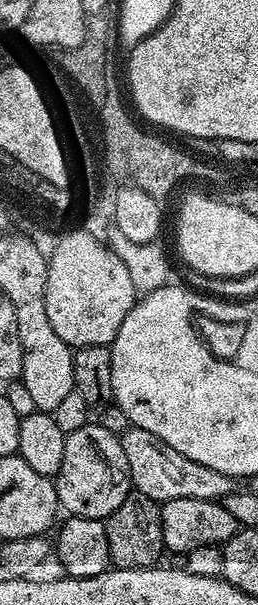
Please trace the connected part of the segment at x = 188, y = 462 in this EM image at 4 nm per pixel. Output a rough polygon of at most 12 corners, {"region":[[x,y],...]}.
{"region":[[131,427],[121,437],[133,491],[157,502],[221,501],[236,491],[168,442]]}

